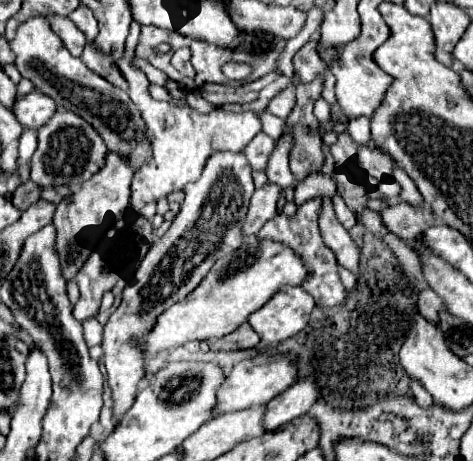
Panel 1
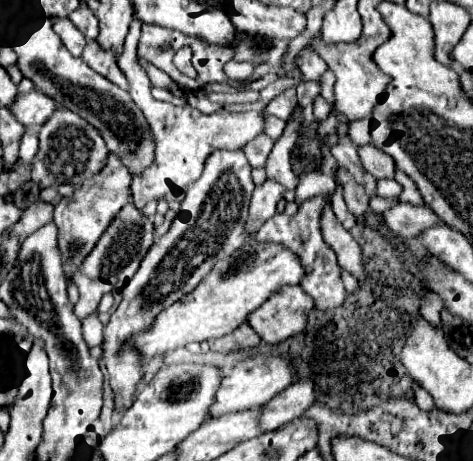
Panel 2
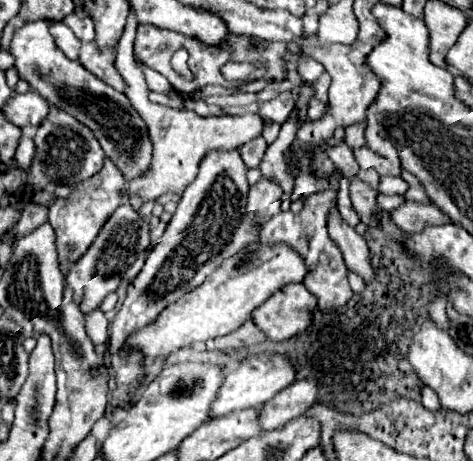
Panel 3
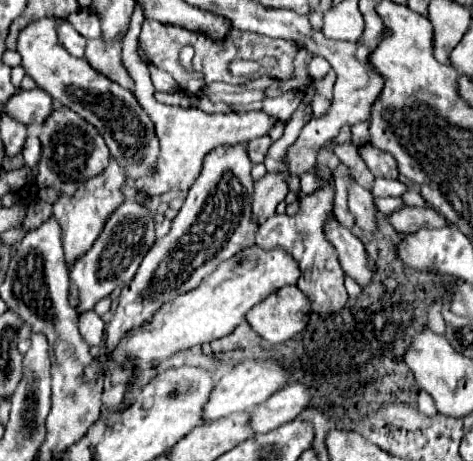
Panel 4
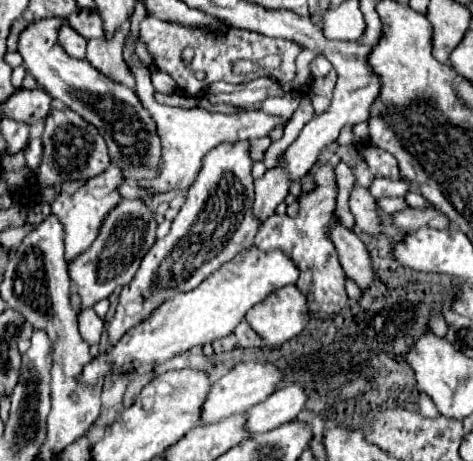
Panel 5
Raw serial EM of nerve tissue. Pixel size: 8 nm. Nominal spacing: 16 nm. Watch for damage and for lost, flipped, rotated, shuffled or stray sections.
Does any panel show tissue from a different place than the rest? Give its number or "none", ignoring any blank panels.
none

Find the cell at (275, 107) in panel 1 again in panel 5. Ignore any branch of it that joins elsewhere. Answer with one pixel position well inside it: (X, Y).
(285, 106)

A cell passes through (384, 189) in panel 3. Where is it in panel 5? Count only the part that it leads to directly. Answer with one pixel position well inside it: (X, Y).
(381, 189)

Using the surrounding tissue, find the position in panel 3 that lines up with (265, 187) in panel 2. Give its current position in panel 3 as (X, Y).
(260, 189)

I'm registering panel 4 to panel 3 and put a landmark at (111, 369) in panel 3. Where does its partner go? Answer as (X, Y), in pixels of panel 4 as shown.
(106, 371)

